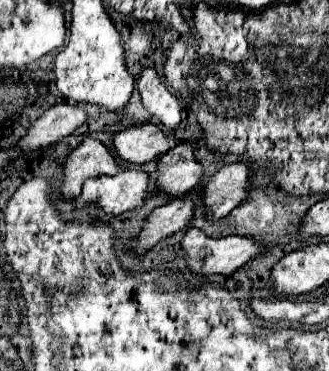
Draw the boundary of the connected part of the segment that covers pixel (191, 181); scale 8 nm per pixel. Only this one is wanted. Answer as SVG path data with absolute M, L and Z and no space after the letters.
M180 142L158 158L156 192L178 196L194 190L200 184L202 164L194 156L190 142Z

